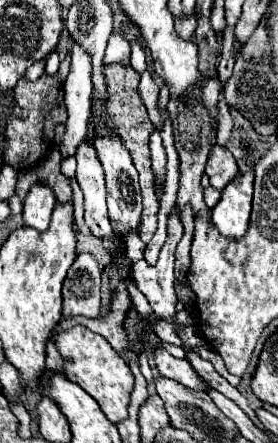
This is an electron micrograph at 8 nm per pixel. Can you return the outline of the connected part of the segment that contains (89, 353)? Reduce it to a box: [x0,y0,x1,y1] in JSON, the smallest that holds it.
[55,326,133,424]

